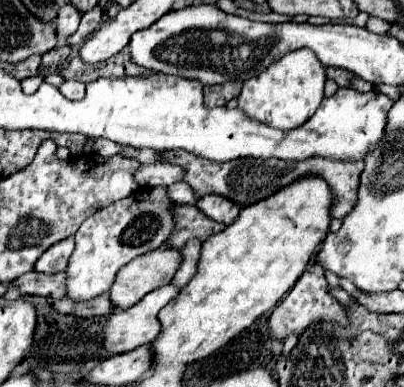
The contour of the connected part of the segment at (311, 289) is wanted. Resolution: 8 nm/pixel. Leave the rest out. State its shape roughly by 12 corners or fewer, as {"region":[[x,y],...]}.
{"region":[[317,261],[269,315],[269,333],[285,343],[309,325],[349,325]]}

